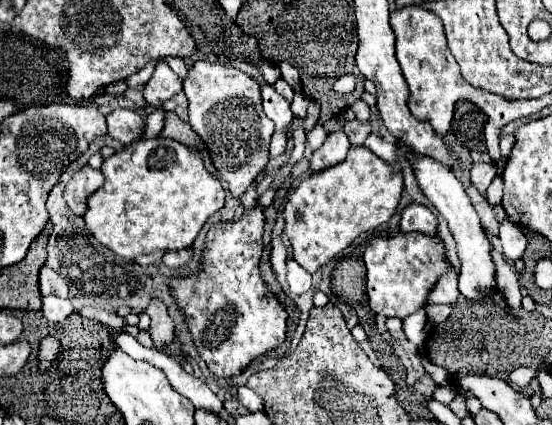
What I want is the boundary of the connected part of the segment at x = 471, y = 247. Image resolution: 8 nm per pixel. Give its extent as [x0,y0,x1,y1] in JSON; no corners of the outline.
[396,143,496,299]

